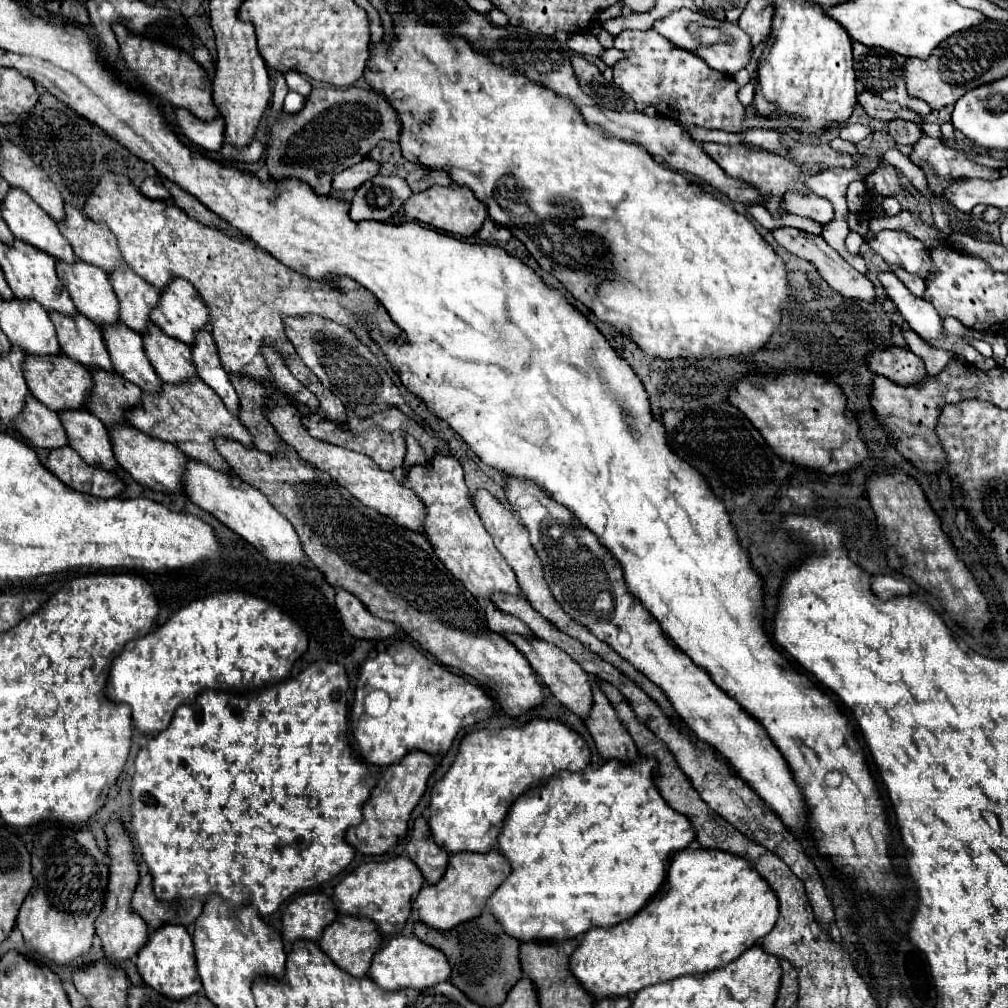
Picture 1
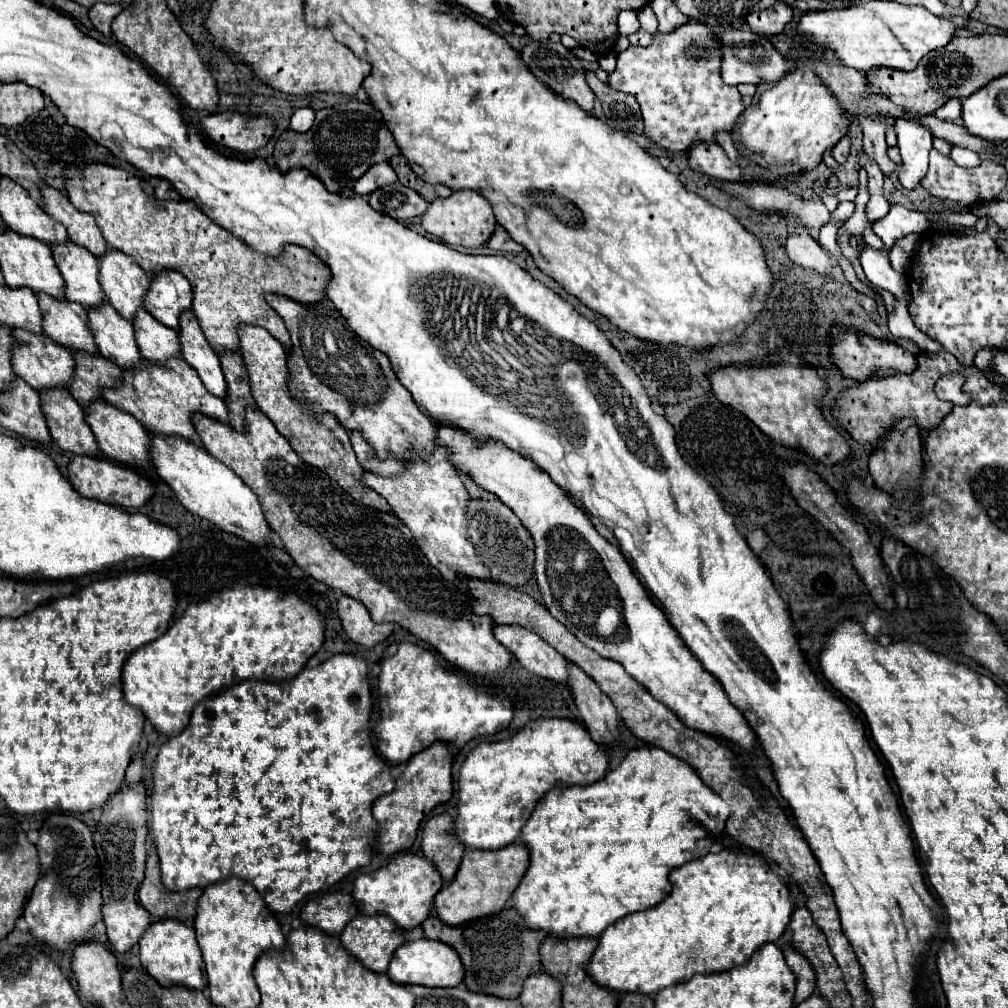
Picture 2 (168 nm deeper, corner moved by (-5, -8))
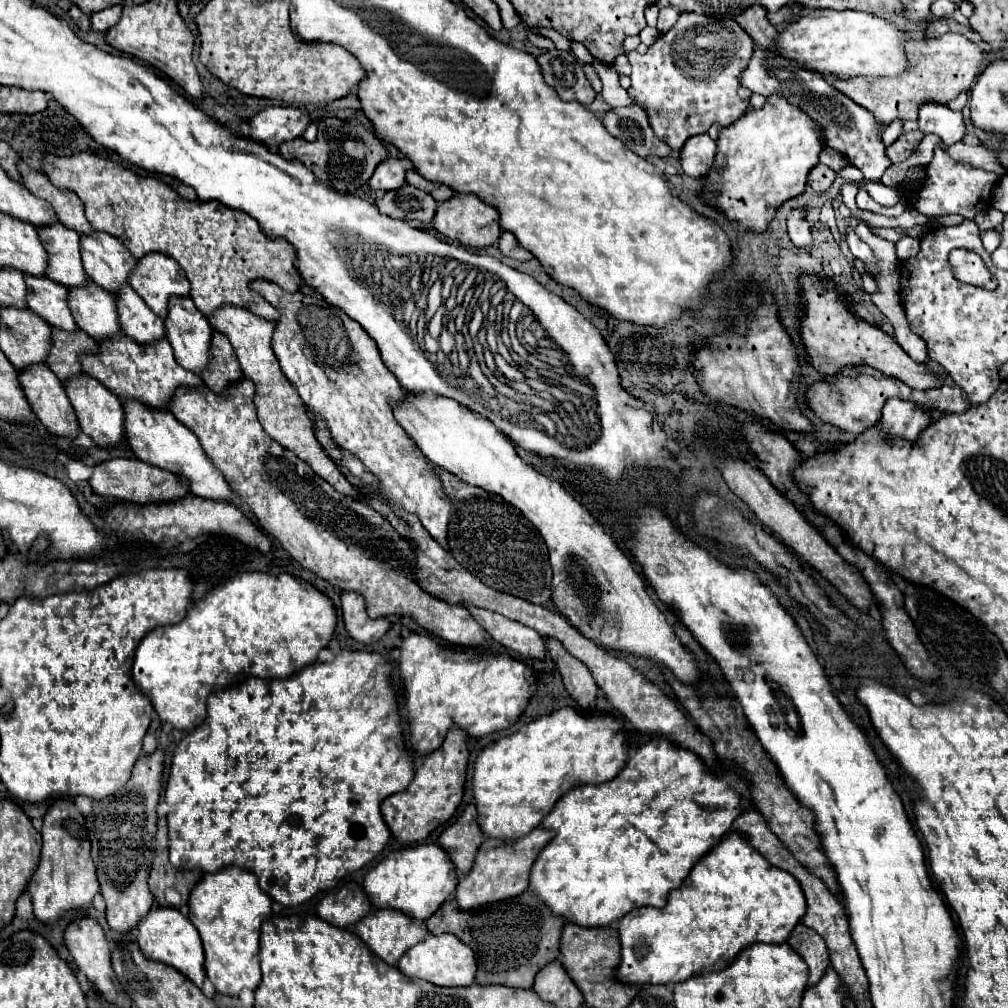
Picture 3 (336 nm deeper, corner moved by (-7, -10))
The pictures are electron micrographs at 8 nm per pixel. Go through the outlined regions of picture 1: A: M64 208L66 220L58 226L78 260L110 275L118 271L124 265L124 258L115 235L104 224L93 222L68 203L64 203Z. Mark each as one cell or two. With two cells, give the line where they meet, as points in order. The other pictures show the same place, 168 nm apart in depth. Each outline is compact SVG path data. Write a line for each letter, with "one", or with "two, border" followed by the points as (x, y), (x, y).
A: one

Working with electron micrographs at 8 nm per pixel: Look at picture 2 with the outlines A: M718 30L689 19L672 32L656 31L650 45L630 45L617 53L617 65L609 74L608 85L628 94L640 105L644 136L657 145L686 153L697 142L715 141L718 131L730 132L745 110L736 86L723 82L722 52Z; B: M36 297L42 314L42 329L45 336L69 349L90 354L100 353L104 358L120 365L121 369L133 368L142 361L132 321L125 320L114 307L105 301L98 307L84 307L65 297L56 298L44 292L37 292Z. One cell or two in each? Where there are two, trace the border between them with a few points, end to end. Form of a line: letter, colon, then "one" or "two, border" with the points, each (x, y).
A: one
B: two, border (88, 308), (86, 310), (86, 327), (93, 338), (98, 352)

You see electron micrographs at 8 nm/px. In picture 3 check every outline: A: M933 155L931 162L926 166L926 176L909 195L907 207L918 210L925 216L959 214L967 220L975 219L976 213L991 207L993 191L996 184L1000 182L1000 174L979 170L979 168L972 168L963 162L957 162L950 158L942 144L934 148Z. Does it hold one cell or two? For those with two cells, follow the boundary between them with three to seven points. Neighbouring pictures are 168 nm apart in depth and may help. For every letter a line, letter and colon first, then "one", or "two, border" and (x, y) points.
A: one

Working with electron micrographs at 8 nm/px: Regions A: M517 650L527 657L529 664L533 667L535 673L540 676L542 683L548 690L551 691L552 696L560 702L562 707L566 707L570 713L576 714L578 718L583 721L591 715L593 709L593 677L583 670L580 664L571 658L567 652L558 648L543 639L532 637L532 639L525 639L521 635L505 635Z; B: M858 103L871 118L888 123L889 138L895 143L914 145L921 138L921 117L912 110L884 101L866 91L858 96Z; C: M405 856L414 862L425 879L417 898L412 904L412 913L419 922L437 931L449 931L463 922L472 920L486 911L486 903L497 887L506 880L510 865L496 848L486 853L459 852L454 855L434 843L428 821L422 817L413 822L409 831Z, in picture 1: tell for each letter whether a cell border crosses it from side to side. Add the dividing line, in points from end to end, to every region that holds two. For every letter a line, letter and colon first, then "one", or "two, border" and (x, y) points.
A: one
B: two, border (887, 122), (893, 118), (901, 118), (918, 123)
C: two, border (450, 855), (440, 878), (434, 883), (425, 884)

